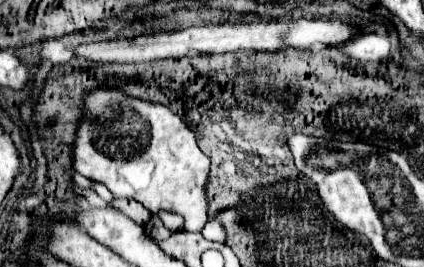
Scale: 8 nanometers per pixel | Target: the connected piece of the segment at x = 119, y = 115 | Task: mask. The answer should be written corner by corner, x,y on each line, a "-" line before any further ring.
97,87
83,97
83,115
79,117
73,143
73,169
93,181
103,183
113,197
139,201
153,217
159,211
177,213
185,219
187,231
201,231
207,223
209,197
205,193
209,179
209,157
197,147
193,131
165,105
125,95
119,87

